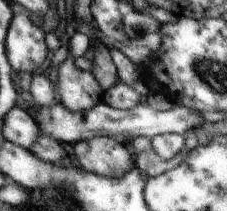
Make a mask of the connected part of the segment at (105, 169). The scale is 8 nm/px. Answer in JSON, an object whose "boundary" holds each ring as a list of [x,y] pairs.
{"boundary":[[[98,136],[94,139],[84,139],[80,143],[74,145],[74,155],[76,159],[80,161],[80,165],[86,169],[86,171],[92,171],[96,175],[106,175],[106,177],[120,177],[124,171],[130,171],[131,167],[134,167],[133,156],[128,152],[125,146],[125,142],[122,141],[120,145],[120,140],[112,139],[112,137],[102,137]]]}

